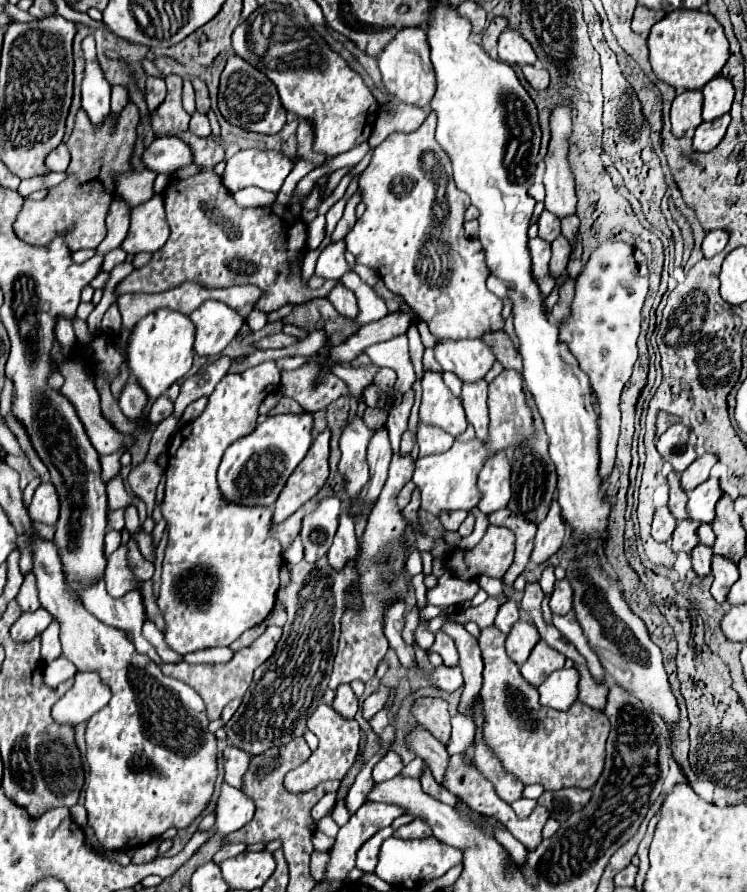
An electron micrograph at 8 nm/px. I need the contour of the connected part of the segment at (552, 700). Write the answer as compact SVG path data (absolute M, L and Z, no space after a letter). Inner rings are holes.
M574 668L556 670L552 672L540 686L540 704L550 706L556 710L568 710L574 700L578 698L578 672Z

